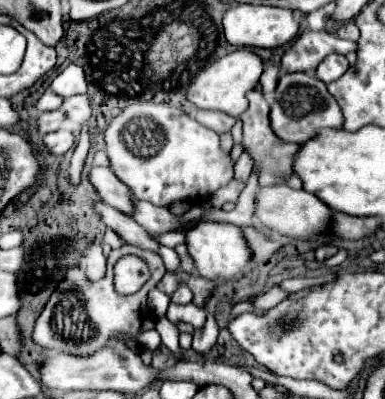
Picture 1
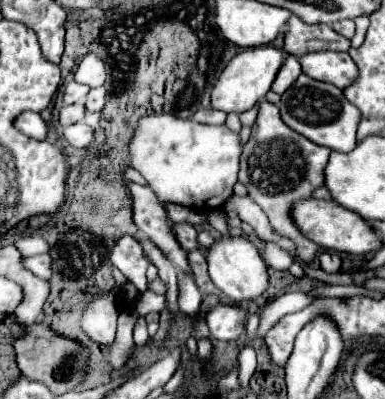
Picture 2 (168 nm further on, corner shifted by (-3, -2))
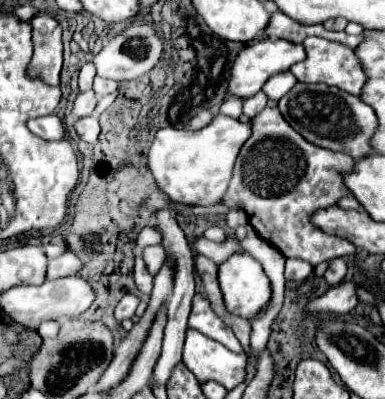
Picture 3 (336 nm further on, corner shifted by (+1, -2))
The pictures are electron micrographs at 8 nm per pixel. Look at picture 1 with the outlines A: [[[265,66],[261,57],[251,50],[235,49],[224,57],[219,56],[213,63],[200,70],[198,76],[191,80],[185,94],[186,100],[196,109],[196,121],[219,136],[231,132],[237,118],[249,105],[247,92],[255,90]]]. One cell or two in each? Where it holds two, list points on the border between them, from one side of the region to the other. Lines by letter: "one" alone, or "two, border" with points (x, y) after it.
A: two, border (196, 110), (220, 110), (236, 118)

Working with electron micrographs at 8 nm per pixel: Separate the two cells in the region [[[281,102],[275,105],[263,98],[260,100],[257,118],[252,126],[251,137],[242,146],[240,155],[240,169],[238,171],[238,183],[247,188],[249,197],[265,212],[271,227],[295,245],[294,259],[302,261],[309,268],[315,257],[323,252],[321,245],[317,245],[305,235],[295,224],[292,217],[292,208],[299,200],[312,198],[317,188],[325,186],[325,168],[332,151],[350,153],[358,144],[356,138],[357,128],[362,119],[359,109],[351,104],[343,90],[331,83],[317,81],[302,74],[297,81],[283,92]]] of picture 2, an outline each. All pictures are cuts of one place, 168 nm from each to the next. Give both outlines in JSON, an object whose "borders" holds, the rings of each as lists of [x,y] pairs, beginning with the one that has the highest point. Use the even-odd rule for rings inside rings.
{"borders":[[[[302,74],[280,97],[280,117],[296,133],[340,153],[350,153],[357,146],[356,132],[362,116],[359,109],[345,98],[343,90]]],[[[267,99],[260,100],[257,118],[252,126],[251,137],[242,146],[238,183],[247,188],[249,197],[265,212],[271,227],[295,245],[294,259],[302,261],[309,268],[315,257],[323,252],[295,224],[292,208],[299,200],[312,198],[317,188],[325,186],[325,168],[332,149],[317,145],[313,141],[289,128],[280,117],[278,105]]]]}

